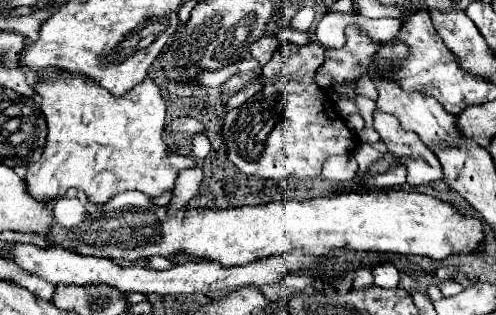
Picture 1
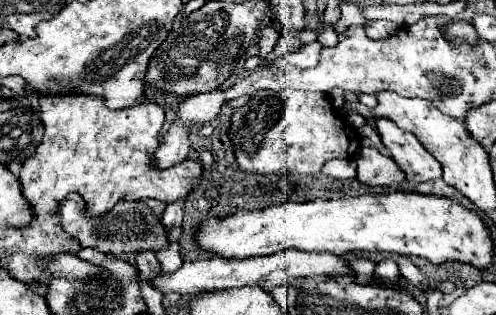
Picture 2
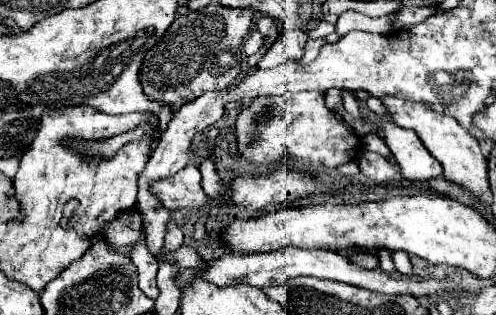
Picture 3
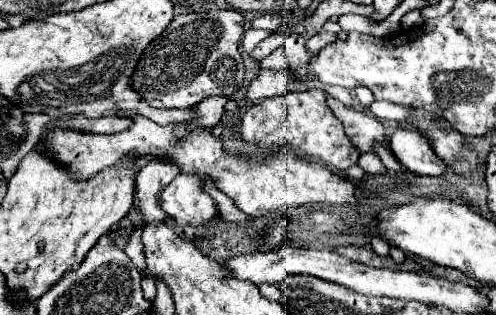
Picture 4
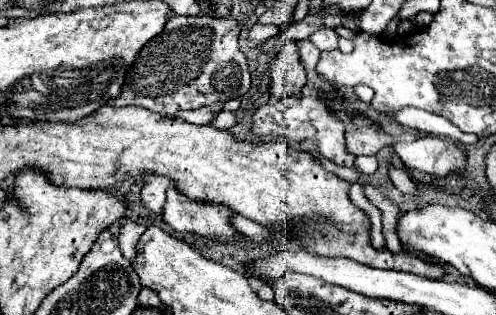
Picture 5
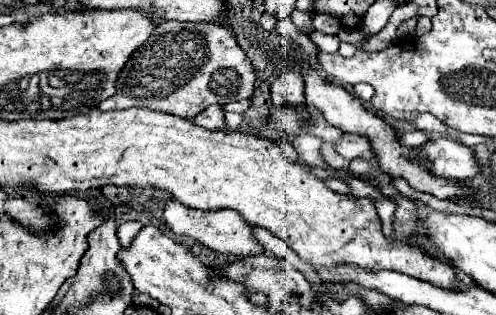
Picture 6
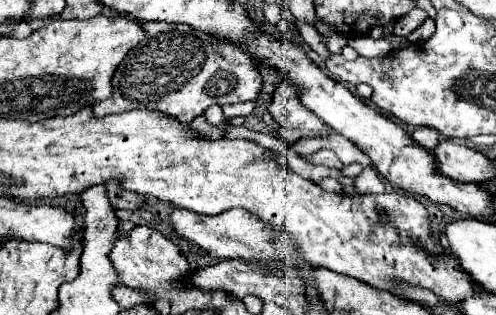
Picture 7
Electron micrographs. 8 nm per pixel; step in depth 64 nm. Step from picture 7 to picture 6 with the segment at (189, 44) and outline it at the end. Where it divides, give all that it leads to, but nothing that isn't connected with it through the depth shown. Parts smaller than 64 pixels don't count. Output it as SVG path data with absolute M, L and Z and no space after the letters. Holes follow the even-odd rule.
M162 22L122 68L116 80L116 94L100 102L98 108L150 108L190 120L212 104L224 106L252 98L254 82L254 68L236 44L230 28L220 24Z

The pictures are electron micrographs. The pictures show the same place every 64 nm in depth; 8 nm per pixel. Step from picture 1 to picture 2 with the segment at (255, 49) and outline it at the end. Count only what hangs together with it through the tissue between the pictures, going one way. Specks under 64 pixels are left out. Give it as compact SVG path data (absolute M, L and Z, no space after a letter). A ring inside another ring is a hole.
M264 26L262 30L260 30L260 42L258 42L258 48L260 48L260 52L258 52L258 56L260 58L264 58L264 56L268 56L268 52L272 52L272 48L276 46L276 42L278 42L278 32L276 32L276 28L274 26Z

